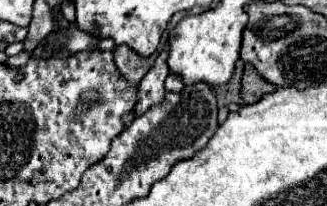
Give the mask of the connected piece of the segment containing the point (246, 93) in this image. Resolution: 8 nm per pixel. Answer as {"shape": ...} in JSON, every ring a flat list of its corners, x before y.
{"shape":[[245,64,245,72,243,72,243,88,241,88,241,96,245,100,245,104,253,104,257,100,261,100,265,94,275,92,277,88,273,84,269,84,267,80,263,80,257,70,251,64]]}

